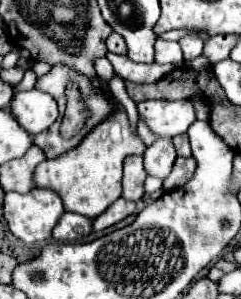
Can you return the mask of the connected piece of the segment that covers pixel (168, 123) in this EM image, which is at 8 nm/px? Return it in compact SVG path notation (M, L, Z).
M145 100L137 104L139 114L157 136L185 134L197 120L193 104L189 100Z

